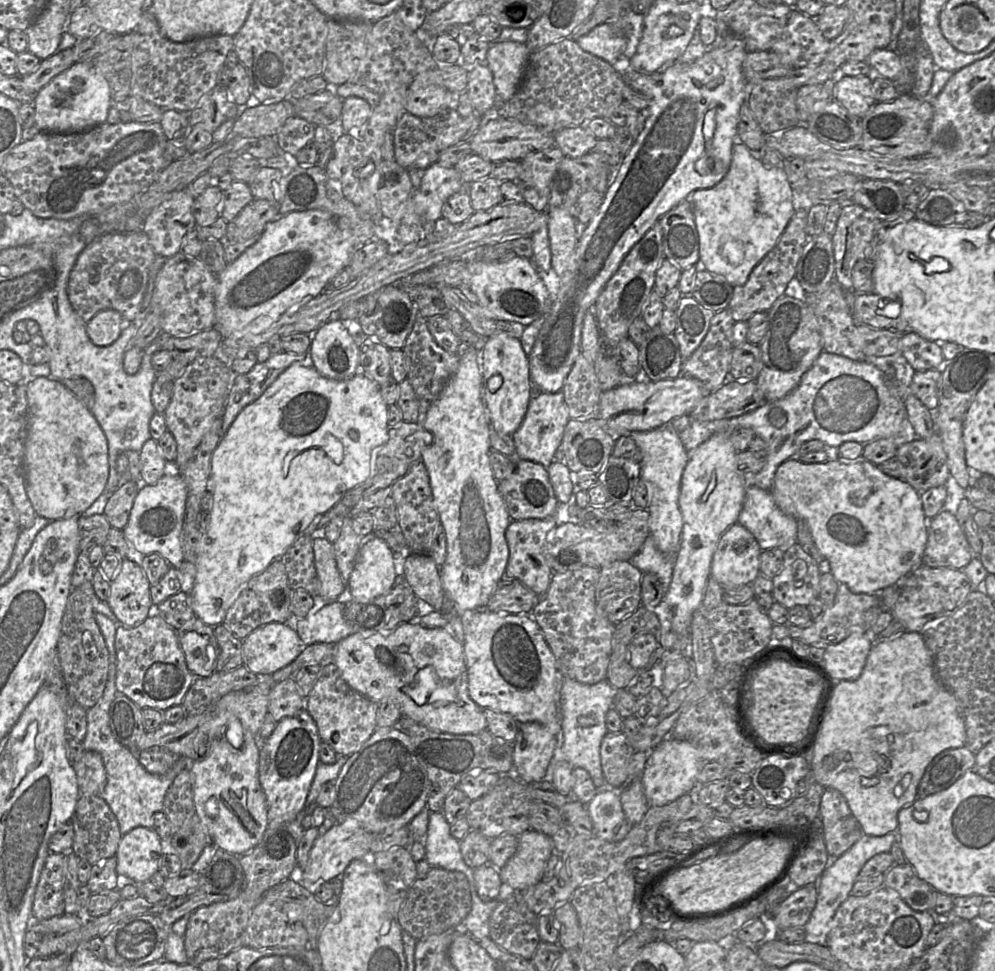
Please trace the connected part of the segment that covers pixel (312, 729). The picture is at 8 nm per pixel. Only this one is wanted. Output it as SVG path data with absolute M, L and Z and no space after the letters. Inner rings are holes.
M303 709L298 715L286 717L277 723L271 736L262 744L259 757L259 780L266 795L268 820L294 820L306 803L317 766L320 762L321 738L318 728Z

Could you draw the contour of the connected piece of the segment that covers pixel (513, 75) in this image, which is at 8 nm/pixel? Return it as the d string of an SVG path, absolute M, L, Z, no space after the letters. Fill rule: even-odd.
M491 43L485 63L493 74L496 92L504 101L509 101L518 90L530 55L525 43Z

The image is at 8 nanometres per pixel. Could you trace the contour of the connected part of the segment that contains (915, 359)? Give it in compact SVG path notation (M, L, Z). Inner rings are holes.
M914 332L899 336L899 353L914 371L940 369L945 363L940 343L926 340Z

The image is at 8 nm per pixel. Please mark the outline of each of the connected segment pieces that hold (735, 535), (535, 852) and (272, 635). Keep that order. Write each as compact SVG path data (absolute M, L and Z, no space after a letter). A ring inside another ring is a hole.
M735 523L718 542L712 558L711 577L723 588L752 584L760 575L761 551L754 535Z
M529 829L518 837L515 854L498 869L504 885L510 890L521 891L543 879L543 872L550 856L555 852L552 838Z
M277 622L261 625L242 642L243 665L259 676L271 676L286 667L306 647L293 627Z

